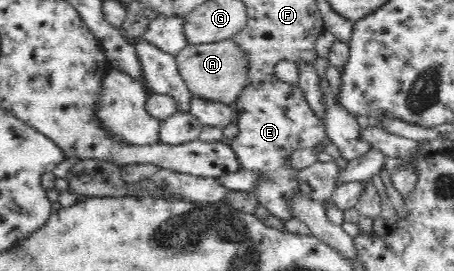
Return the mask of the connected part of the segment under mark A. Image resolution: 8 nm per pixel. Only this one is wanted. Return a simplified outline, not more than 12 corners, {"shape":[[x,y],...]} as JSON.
{"shape":[[232,39],[175,55],[194,98],[234,105],[247,60]]}

